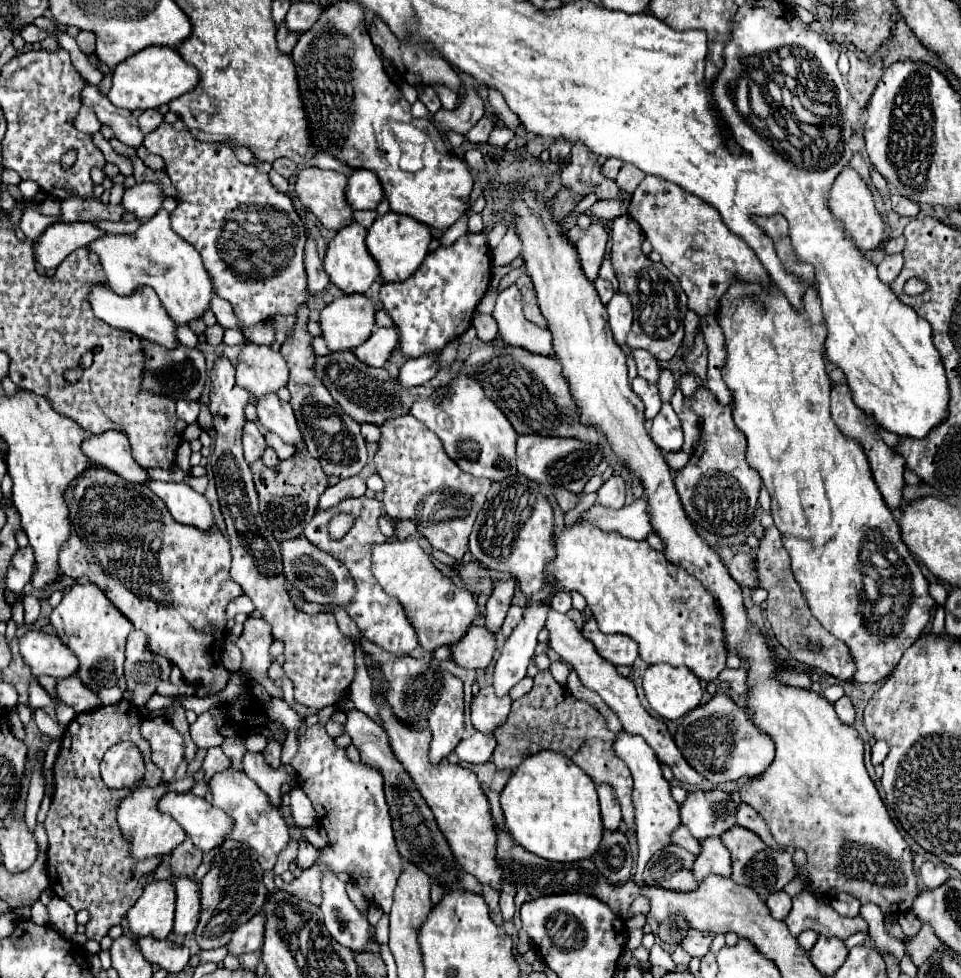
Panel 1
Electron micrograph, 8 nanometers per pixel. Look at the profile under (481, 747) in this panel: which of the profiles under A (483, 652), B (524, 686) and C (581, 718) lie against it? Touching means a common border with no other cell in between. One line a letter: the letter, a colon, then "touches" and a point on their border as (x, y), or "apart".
A: apart
B: apart
C: touches (495, 746)

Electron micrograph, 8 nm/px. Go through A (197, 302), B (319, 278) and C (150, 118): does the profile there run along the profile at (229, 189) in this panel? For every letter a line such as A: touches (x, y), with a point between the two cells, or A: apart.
A: touches (195, 249)
B: touches (304, 264)
C: touches (154, 129)

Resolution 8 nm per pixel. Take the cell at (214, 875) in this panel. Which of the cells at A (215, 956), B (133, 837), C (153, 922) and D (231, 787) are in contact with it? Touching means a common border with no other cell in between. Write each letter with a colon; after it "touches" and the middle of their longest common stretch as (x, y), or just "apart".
A: touches (214, 948)
B: apart
C: apart
D: touches (253, 851)

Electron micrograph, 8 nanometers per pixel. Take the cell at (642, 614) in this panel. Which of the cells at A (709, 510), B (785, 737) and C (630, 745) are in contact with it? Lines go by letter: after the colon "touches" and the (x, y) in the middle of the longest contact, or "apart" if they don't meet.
A: apart
B: touches (705, 591)
C: apart

